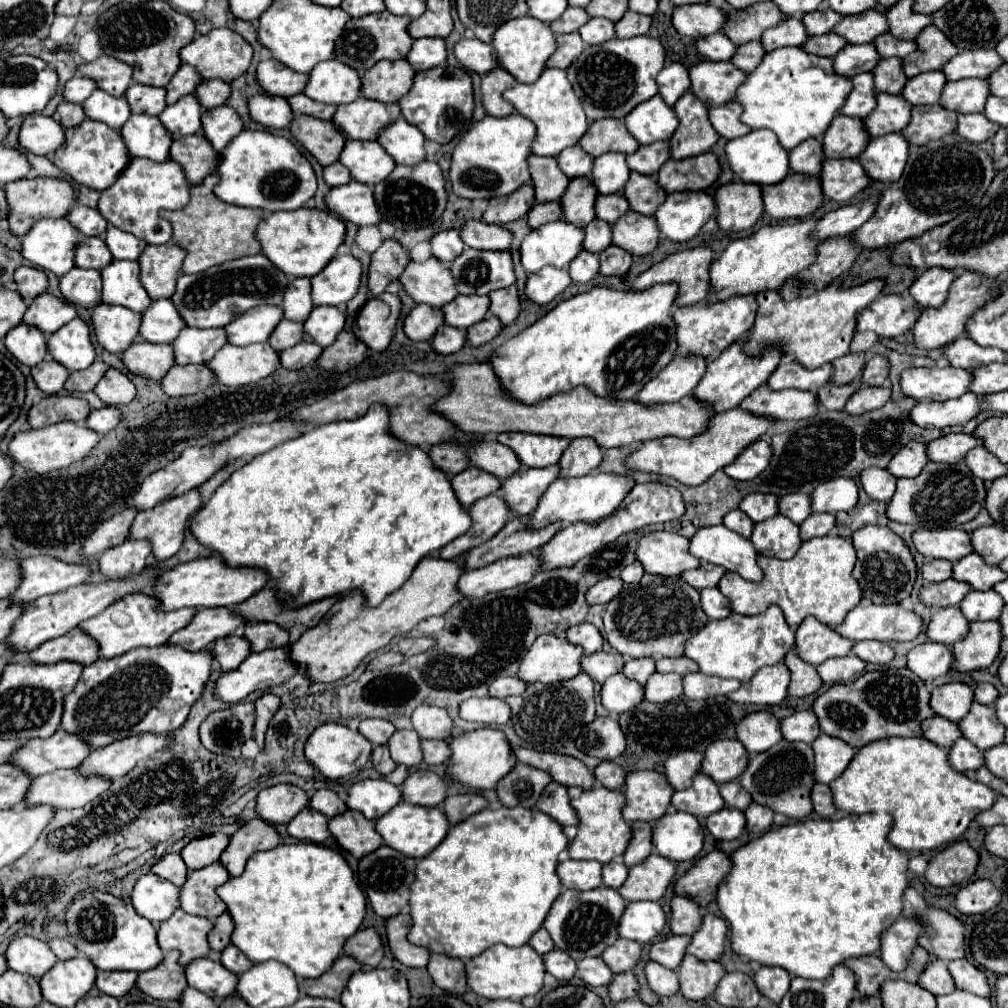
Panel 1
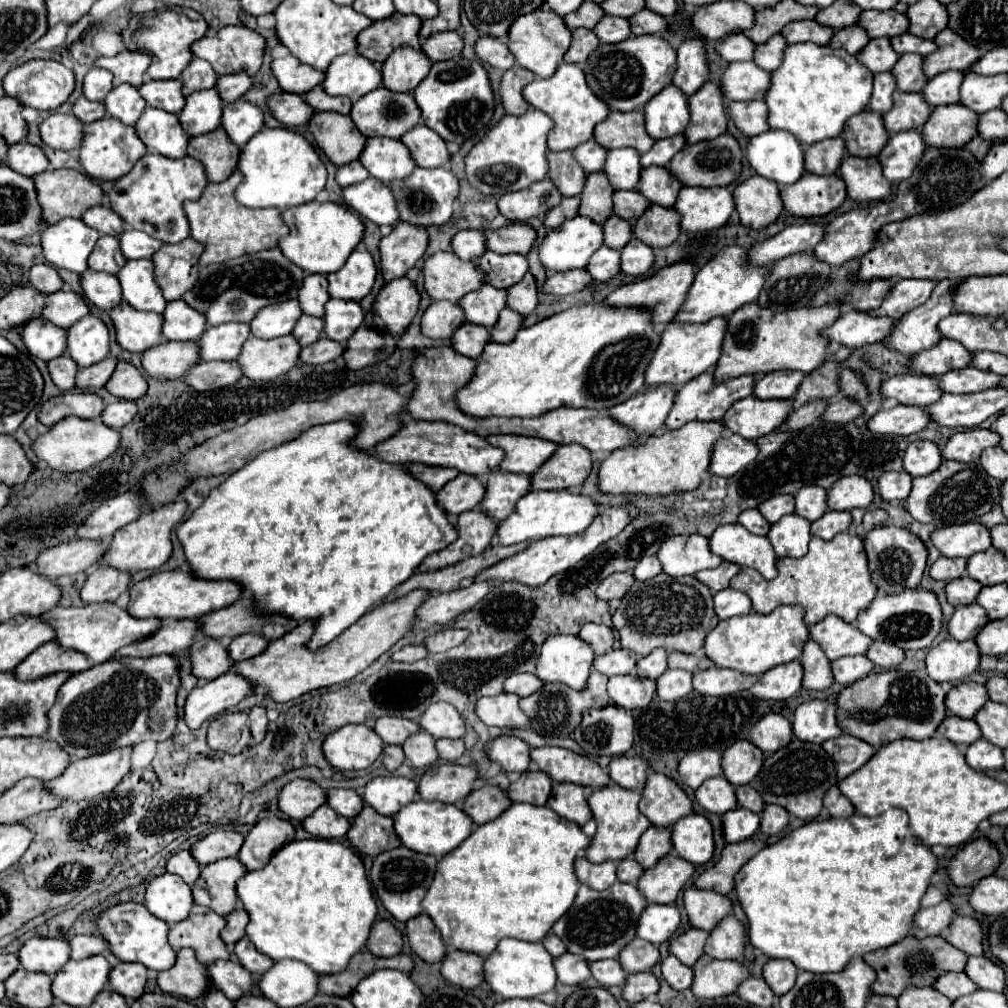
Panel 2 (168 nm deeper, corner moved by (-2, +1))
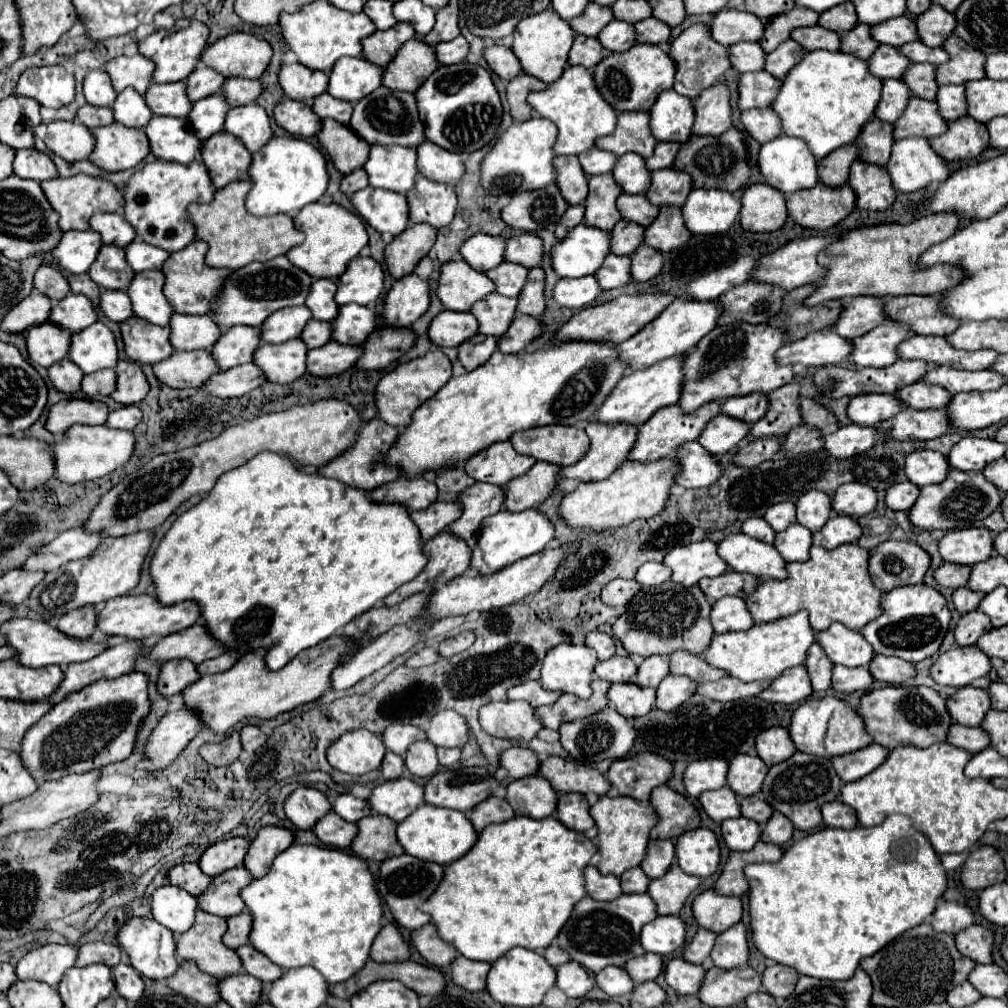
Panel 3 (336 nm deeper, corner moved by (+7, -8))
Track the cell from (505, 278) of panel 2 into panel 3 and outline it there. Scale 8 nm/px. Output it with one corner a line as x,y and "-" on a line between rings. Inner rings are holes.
501,262
497,268
487,272
487,276
495,282
495,292
499,292
501,296
517,296
527,274
529,270
525,266
513,262

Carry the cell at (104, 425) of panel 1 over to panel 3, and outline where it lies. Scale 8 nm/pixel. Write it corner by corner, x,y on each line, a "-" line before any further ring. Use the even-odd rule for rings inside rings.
123,406
115,412
109,412
105,426
117,428
117,430
133,430
137,420
141,420
141,410
137,406

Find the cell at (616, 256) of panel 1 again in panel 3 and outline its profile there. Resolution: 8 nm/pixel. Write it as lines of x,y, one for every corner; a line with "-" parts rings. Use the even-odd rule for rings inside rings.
641,244
631,254
631,278
635,282
647,282
647,280
655,278
659,274
661,266
663,266
663,256
645,244

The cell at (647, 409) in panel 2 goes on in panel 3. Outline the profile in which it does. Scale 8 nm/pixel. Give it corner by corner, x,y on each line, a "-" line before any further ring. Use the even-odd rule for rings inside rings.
593,420
593,422
589,422
585,426
585,430
587,430
587,436
591,440
591,448
577,464
563,468
563,472
559,476
561,480
567,480
567,478
603,480
603,478
607,478
617,466
621,466
627,460
633,444
637,442
637,434
639,434
639,426
637,424
625,424
625,422
623,424
619,424
619,422
617,424
603,424
603,422

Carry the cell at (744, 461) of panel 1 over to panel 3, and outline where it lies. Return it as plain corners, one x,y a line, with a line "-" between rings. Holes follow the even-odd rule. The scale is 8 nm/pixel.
699,442
683,444
677,450
677,458
681,462
681,474
677,476
677,484
685,488
709,488
723,476
723,466
717,458
707,452

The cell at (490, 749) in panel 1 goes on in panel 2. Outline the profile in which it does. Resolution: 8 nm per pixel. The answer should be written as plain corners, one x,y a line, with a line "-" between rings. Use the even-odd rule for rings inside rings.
496,737
488,743
488,757
502,765
508,773
524,773
530,767
530,747
518,737

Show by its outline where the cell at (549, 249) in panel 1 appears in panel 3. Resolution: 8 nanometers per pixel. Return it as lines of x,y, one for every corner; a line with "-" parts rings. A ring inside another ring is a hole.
579,224
551,248
551,266
563,278
595,274
609,252
609,240
609,232

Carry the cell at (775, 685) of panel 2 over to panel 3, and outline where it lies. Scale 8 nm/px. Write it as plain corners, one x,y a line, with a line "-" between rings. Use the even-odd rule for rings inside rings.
803,666
789,668
789,672
783,672
771,684
759,694
761,700
769,704
793,704
799,700
805,700
811,696
811,682
807,676
807,670

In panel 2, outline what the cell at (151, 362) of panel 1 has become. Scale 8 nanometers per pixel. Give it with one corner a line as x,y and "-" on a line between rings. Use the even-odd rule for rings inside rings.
168,341
142,353
142,367
154,379
182,379
198,361
196,341

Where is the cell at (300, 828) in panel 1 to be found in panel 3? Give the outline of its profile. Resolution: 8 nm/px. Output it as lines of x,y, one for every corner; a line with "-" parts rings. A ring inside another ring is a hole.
329,812
321,820
317,820
317,824
313,826
313,832
327,846
347,848
357,834
357,826
341,820
335,812

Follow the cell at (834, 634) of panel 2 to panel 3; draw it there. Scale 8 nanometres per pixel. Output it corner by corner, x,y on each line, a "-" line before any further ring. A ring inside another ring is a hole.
837,622
817,634
817,644
825,650
833,664
867,666
875,656
871,644
859,632
853,632

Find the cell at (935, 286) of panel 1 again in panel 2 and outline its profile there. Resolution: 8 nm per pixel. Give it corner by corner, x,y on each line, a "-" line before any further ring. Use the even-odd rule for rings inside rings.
900,279
890,287
884,303
878,309
868,311
868,315
890,317
898,321
904,313
926,303
932,289
934,289
934,281
928,279

